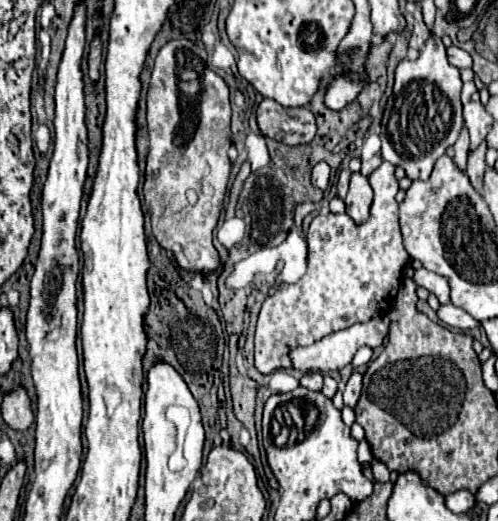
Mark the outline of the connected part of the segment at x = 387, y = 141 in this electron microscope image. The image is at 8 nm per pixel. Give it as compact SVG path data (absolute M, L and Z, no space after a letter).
M430 36L416 62L404 60L396 68L394 92L382 118L382 158L402 166L410 180L428 180L434 162L452 146L464 128L460 70L448 62L440 38Z

